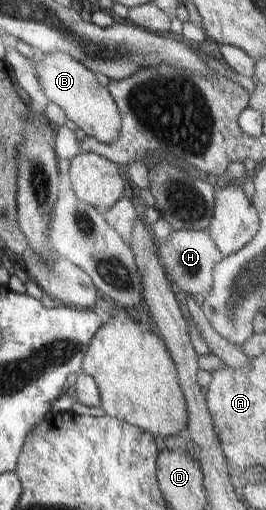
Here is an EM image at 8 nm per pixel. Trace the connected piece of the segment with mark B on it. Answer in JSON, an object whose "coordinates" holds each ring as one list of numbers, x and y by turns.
{"coordinates":[[37,52,33,61,35,61,35,76,49,102,59,106,68,119,76,123,79,129,83,129,87,136,95,137,106,144,119,139,122,128,121,114,110,92,99,83,95,73,64,52,53,54]]}

